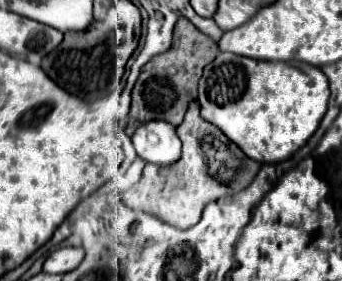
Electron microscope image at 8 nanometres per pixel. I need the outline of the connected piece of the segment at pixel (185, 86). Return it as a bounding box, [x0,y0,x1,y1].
[127,19,219,137]

